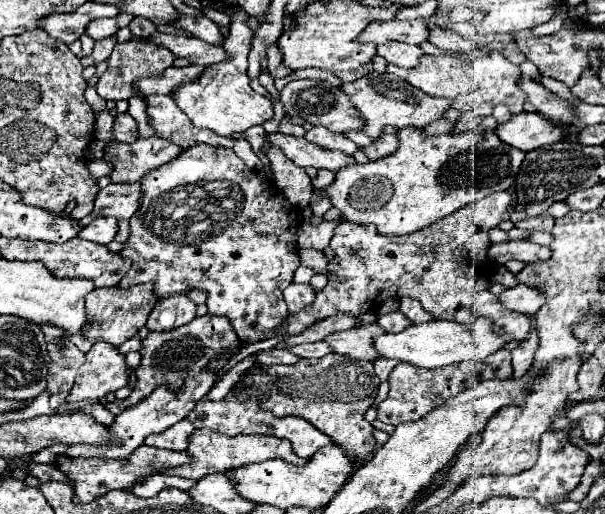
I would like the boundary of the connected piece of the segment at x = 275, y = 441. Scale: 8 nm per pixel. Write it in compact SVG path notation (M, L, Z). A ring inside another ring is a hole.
M194 430L194 434L190 436L190 444L186 450L194 462L192 464L184 464L178 468L170 468L166 470L166 474L174 474L174 476L182 476L182 478L190 478L190 480L200 480L208 474L224 474L254 462L264 462L264 460L272 460L272 458L282 458L288 460L288 464L296 464L296 466L304 466L306 460L298 458L292 452L292 446L288 444L288 440L282 438L274 438L274 436L228 436L228 434L220 434L220 432L212 432L212 430Z

